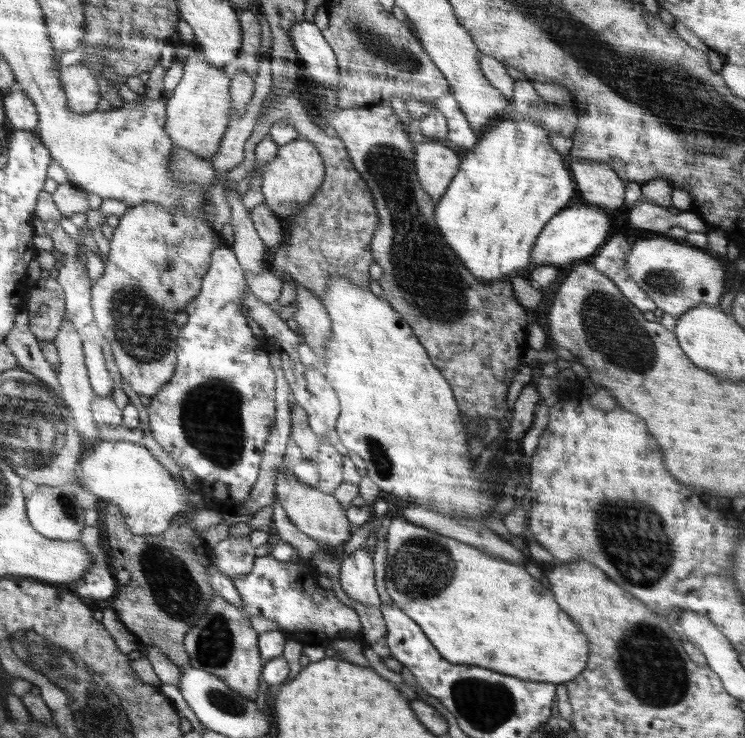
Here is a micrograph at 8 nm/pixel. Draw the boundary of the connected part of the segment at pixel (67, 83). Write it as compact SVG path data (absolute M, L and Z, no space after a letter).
M82 63L60 70L64 94L67 94L67 105L76 114L90 114L96 111L101 101L100 86L97 76Z

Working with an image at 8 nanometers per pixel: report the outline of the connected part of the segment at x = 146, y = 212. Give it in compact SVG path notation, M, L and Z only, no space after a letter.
M148 202L119 216L119 224L109 242L105 271L91 288L91 307L94 323L105 342L110 344L116 368L138 395L153 397L172 378L177 365L175 350L181 329L174 316L198 296L212 252L221 246L221 241L220 234L208 221L198 218L198 215L184 215L180 208L170 212L158 203Z

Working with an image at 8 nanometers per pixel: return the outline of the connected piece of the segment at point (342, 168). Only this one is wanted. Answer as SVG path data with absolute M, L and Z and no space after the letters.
M282 96L274 104L268 104L264 98L255 130L246 141L244 156L255 158L257 143L267 137L269 128L278 121L288 121L297 128L301 138L316 144L325 166L325 177L309 205L292 218L288 243L275 251L278 262L276 270L286 272L291 280L311 290L319 298L325 293L327 282L333 276L343 276L360 288L370 289L368 269L373 262L371 242L379 223L371 190L357 172L346 147L342 146L342 140L328 136L316 124L312 124L308 112L294 96Z

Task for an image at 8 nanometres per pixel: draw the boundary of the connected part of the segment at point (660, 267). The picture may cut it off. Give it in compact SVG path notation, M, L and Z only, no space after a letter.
M662 235L658 238L638 240L626 257L626 270L633 281L665 313L678 319L682 314L700 304L719 307L724 295L724 262L715 259L706 249L692 247Z

